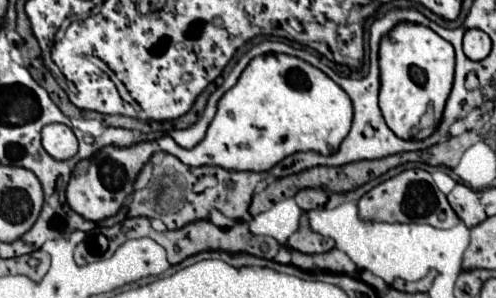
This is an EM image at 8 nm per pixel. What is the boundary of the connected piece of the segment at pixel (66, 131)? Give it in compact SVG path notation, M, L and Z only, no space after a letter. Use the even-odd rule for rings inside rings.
M49 123L43 127L43 147L51 157L65 161L77 153L77 137L71 127L63 123Z

